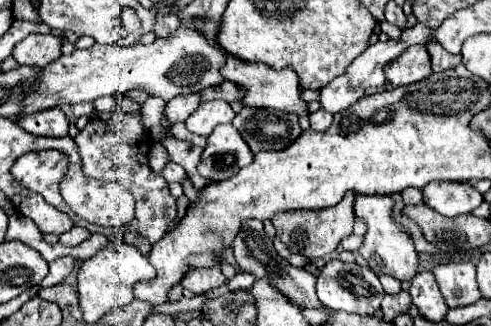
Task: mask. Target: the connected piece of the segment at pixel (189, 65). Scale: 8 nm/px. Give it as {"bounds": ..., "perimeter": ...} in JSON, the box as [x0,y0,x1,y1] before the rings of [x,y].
{"bounds":[22,26,224,114],"perimeter":[[[180,26],[168,38],[158,38],[152,44],[136,44],[136,46],[128,46],[128,48],[116,46],[116,44],[114,46],[94,44],[92,48],[86,48],[86,50],[74,50],[70,56],[60,56],[50,66],[46,66],[40,74],[40,80],[34,84],[34,90],[30,94],[26,94],[26,100],[24,100],[26,106],[24,106],[22,114],[54,108],[60,104],[92,102],[98,96],[118,94],[118,92],[126,94],[128,90],[134,90],[134,88],[142,88],[150,96],[160,96],[164,100],[170,100],[178,94],[192,94],[192,92],[200,92],[208,86],[218,86],[224,80],[218,72],[222,66],[224,66],[224,54],[218,48],[212,48],[198,30],[190,30],[184,26]]]}

